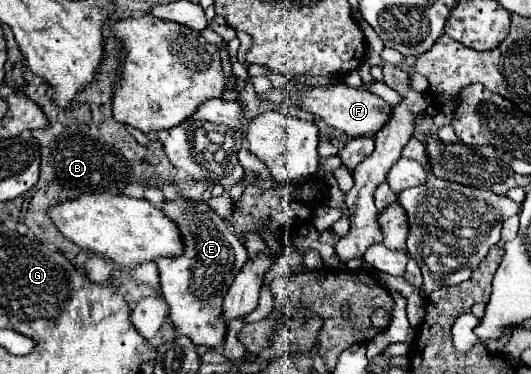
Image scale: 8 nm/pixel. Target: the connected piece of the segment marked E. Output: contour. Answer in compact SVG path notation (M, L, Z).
M182 195L166 199L162 205L166 217L170 217L184 243L184 253L178 257L158 257L162 297L170 305L170 319L174 327L192 339L194 345L220 347L226 335L226 325L220 321L222 295L230 289L234 277L248 261L246 247L228 229L228 225L210 207L184 199Z

